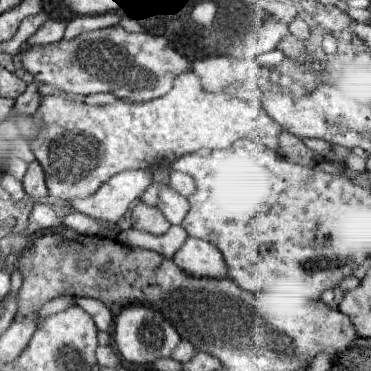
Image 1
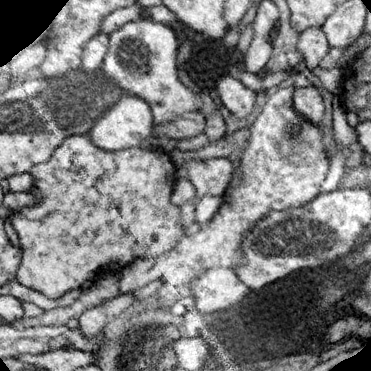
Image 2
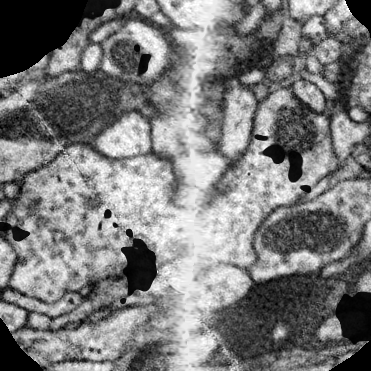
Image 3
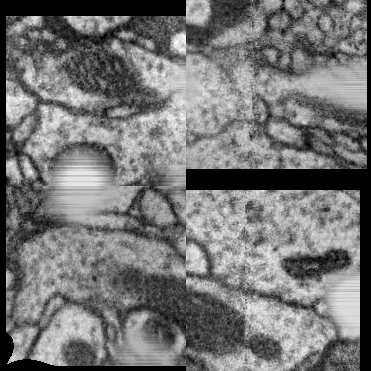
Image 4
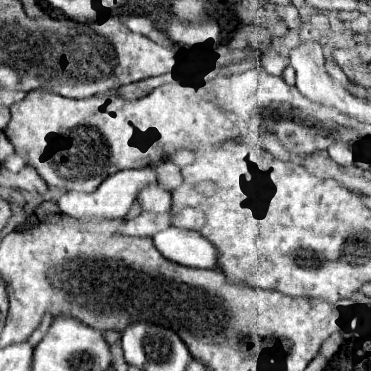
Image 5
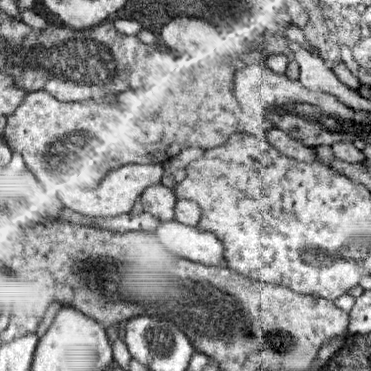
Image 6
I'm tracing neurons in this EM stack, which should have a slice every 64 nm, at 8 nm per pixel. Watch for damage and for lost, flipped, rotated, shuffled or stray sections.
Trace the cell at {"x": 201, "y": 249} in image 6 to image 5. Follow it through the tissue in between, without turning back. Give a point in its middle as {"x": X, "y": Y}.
{"x": 188, "y": 248}

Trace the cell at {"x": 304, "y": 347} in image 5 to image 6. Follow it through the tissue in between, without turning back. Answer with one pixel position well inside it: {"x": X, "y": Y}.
{"x": 250, "y": 328}

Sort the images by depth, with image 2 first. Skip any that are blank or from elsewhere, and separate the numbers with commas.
2, 3, 1, 4, 6, 5

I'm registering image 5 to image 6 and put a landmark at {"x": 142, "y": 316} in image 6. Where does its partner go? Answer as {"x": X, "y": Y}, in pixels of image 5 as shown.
{"x": 138, "y": 320}

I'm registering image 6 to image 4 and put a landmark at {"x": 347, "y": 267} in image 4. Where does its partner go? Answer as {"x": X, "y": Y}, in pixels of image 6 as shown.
{"x": 363, "y": 259}

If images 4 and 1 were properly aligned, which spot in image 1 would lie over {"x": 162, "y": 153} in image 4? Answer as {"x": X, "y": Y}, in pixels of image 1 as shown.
{"x": 157, "y": 138}

